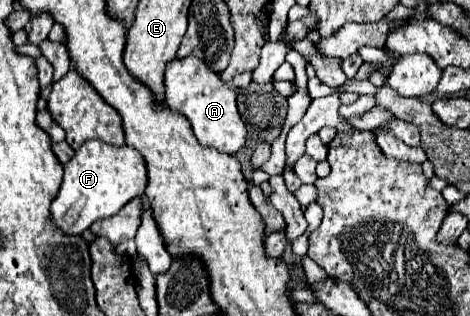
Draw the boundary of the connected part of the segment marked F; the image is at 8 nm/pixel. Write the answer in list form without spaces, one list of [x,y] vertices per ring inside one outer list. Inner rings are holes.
[[[86,141],[64,165],[64,181],[52,199],[54,223],[66,235],[82,235],[94,221],[116,215],[128,201],[142,197],[148,185],[146,161],[134,147],[114,147],[104,141]]]

